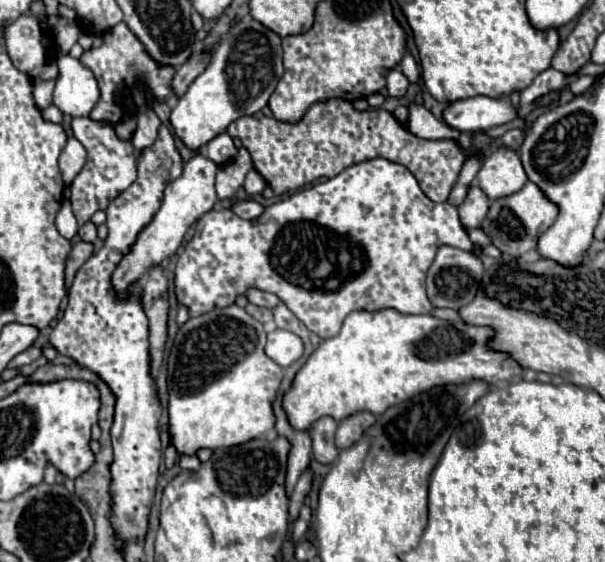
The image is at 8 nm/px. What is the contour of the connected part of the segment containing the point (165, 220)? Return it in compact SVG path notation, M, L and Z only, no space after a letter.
M194 154L188 162L184 162L182 174L166 186L162 206L156 212L154 220L138 234L134 248L122 258L122 262L118 264L118 268L112 276L112 284L120 296L126 296L128 286L134 280L140 280L144 276L144 272L150 268L150 264L162 264L164 258L172 256L176 252L176 248L182 244L186 230L216 204L216 200L218 200L216 190L214 190L216 170L218 170L218 166L202 154Z

